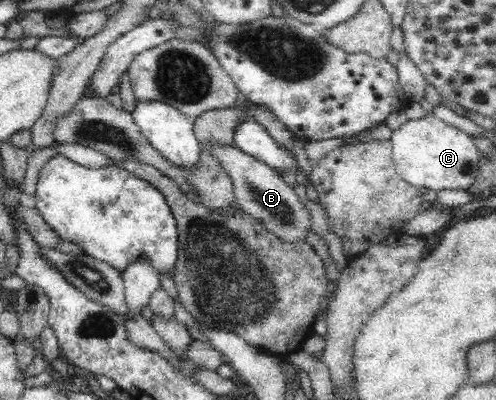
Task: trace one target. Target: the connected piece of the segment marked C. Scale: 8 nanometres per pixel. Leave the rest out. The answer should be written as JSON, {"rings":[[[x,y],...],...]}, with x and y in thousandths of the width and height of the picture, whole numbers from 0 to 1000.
{"rings":[[[871,285],[823,300],[788,330],[786,353],[796,425],[833,468],[877,480],[944,475],[964,440],[968,388],[954,345]]]}

